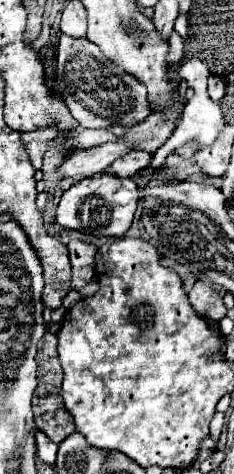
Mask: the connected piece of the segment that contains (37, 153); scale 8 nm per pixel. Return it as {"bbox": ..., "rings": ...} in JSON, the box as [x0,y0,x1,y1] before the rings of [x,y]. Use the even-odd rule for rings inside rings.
{"bbox":[21,128,55,170],"rings":[[[45,128],[45,132],[31,132],[31,134],[21,134],[21,140],[23,140],[23,146],[29,154],[29,160],[31,164],[35,166],[35,170],[41,170],[41,164],[43,164],[43,154],[47,152],[49,148],[49,142],[55,138],[55,132],[53,128]]]}

